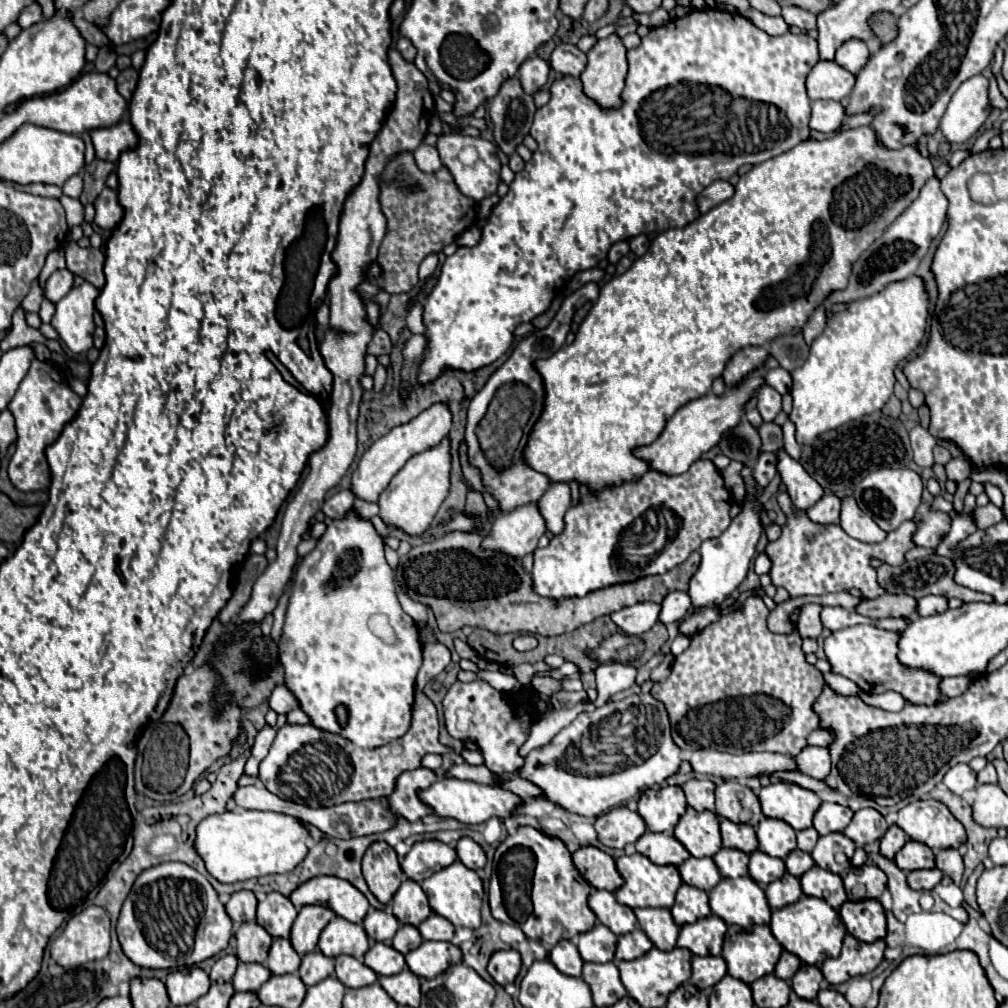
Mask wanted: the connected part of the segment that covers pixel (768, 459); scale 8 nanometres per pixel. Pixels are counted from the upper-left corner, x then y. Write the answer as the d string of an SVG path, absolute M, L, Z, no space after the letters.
M763 452L763 456L759 456L755 468L753 468L753 476L759 482L761 488L765 488L777 474L775 468L775 454L773 452Z

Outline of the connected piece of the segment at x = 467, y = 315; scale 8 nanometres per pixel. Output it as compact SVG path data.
M691 8L685 16L673 18L667 24L659 28L651 28L651 32L641 40L641 46L629 50L629 74L625 80L625 90L621 94L621 106L619 108L601 108L595 100L591 100L583 92L583 84L575 76L563 76L553 82L549 88L551 98L549 102L535 112L535 122L531 126L531 136L537 142L537 150L533 152L533 158L525 164L521 172L515 174L515 180L509 184L509 192L493 206L491 216L487 218L487 224L481 230L481 240L473 248L459 246L453 256L447 256L447 260L441 266L439 282L433 286L429 296L423 302L423 324L427 338L427 352L423 356L423 362L419 366L417 384L425 386L435 382L443 372L447 370L459 370L459 372L473 372L483 366L493 364L497 358L501 358L513 344L513 332L519 324L531 322L533 316L543 314L555 292L565 282L575 276L581 270L595 268L605 256L611 244L619 240L631 240L635 234L651 234L651 232L665 232L671 228L683 228L697 220L701 216L697 208L697 194L707 188L715 180L729 180L743 164L761 164L769 158L775 158L791 148L795 148L799 142L807 140L809 136L809 116L811 116L811 102L805 88L805 78L811 72L811 68L819 62L819 48L815 44L815 38L807 34L783 34L783 36L769 36L767 32L759 30L753 22L739 14L729 14L725 10L717 8L703 8L695 10Z

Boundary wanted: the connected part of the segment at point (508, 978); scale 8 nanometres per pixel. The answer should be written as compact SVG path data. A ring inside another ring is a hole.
M517 950L493 952L493 956L489 958L489 964L487 964L487 972L501 986L515 982L519 968L521 968L521 956Z

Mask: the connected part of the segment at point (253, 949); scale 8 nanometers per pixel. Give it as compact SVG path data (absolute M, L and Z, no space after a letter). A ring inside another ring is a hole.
M247 922L241 924L241 928L235 934L237 938L237 958L245 964L249 962L267 962L267 952L271 948L273 938L257 924L257 922Z

